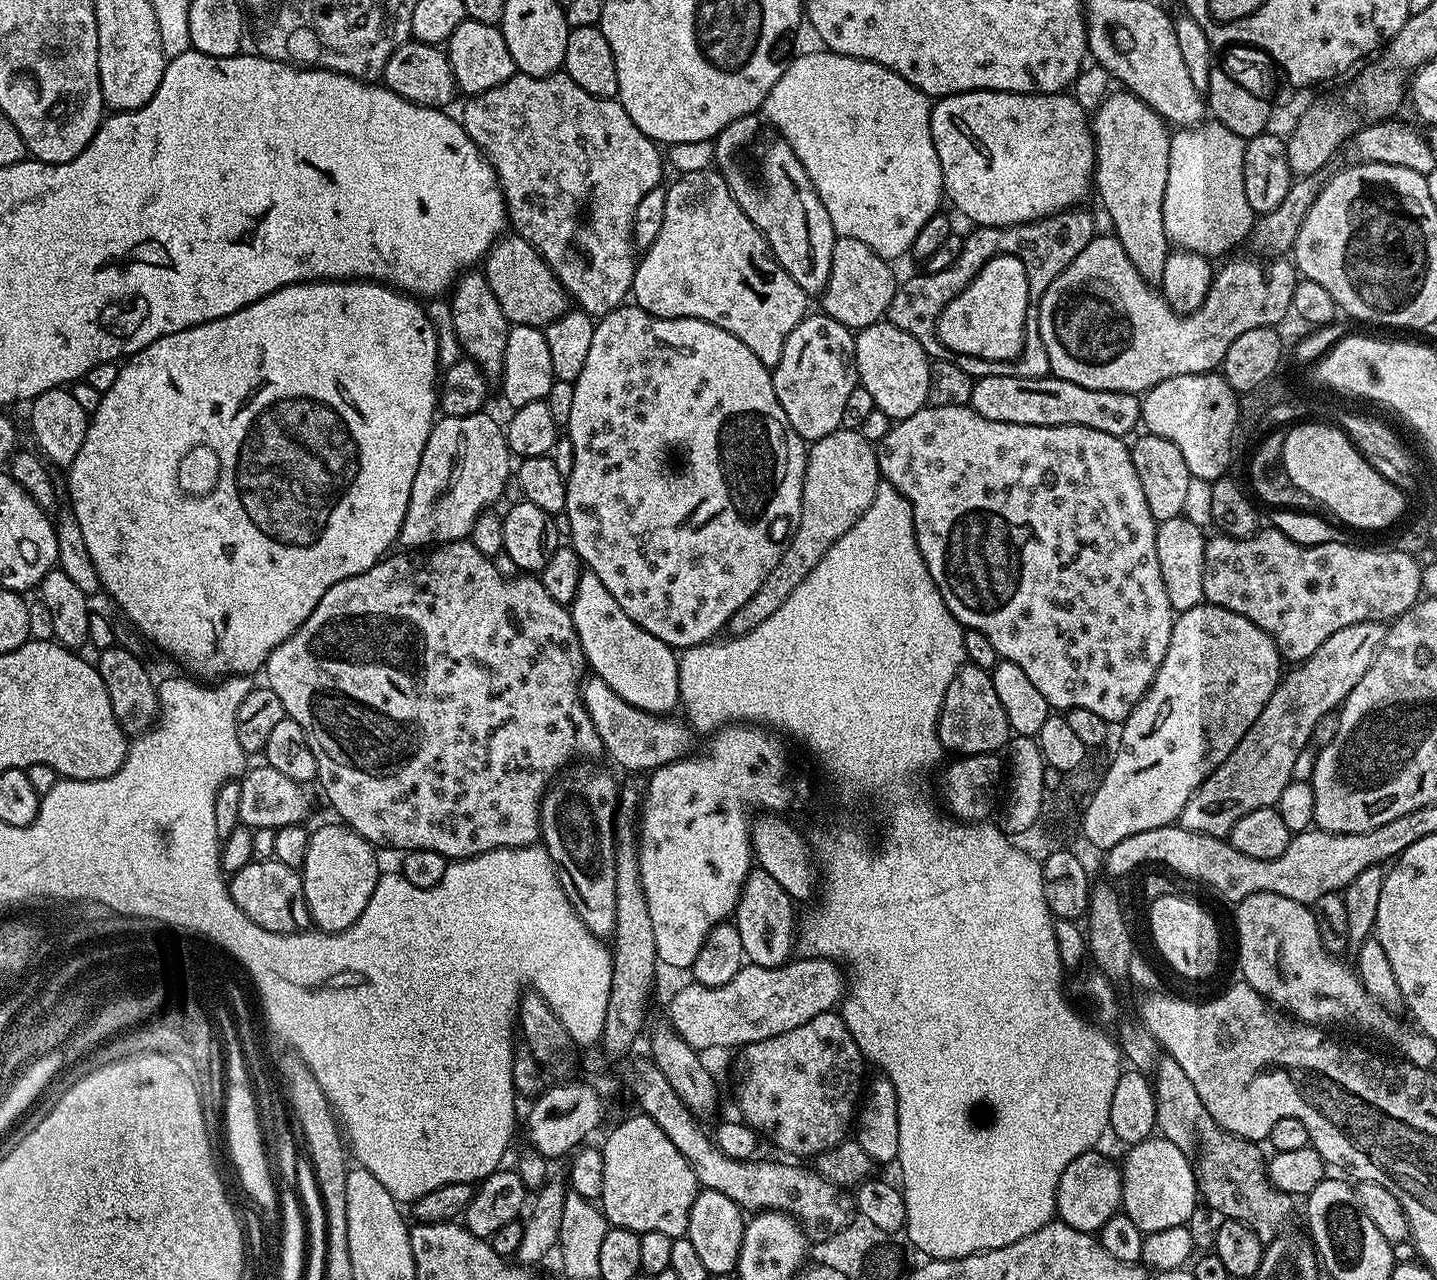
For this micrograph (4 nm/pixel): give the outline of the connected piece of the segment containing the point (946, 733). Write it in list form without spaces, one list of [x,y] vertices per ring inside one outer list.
[[[965,662],[958,674],[954,674],[954,682],[950,682],[942,698],[938,738],[942,747],[949,753],[956,752],[952,754],[957,757],[996,754],[1007,745],[1010,729],[1006,722],[1006,710],[1002,710],[1002,702],[998,702],[991,672]]]

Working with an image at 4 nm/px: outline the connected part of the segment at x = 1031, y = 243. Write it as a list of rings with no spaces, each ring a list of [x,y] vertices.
[[[1077,206],[1068,208],[1065,212],[1055,212],[1053,216],[1043,216],[1040,220],[1031,220],[1029,224],[1015,224],[1014,226],[998,226],[997,228],[973,227],[969,236],[963,237],[964,245],[958,250],[958,258],[946,266],[946,270],[928,272],[924,276],[912,276],[908,281],[897,287],[894,298],[888,307],[887,323],[898,326],[898,330],[906,330],[910,338],[914,338],[922,346],[922,350],[933,361],[951,360],[954,353],[939,340],[936,324],[943,308],[957,298],[972,279],[982,270],[986,262],[990,262],[996,255],[1020,256],[1026,268],[1026,278],[1029,284],[1029,300],[1026,306],[1025,323],[1029,327],[1028,338],[1024,340],[1023,358],[1018,365],[999,365],[995,361],[983,360],[978,357],[957,355],[955,362],[973,378],[981,376],[1011,376],[1019,372],[1021,376],[1047,376],[1048,359],[1046,346],[1042,346],[1040,333],[1040,300],[1046,294],[1050,282],[1090,246],[1090,242],[1098,235],[1096,220],[1087,212],[1087,207]]]

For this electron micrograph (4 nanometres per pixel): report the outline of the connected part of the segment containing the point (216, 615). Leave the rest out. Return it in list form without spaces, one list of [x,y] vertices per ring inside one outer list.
[[[318,280],[318,281],[315,281],[315,282],[309,282],[309,283],[307,283],[307,284],[291,284],[291,285],[290,285],[290,286],[286,286],[286,287],[285,287],[285,288],[280,288],[280,289],[278,289],[278,290],[277,290],[277,291],[276,291],[276,292],[275,292],[275,293],[274,293],[274,294],[270,294],[270,295],[269,295],[269,296],[267,296],[267,297],[266,297],[266,298],[262,298],[262,299],[261,299],[261,300],[259,300],[259,301],[258,301],[258,302],[254,302],[254,303],[253,303],[253,304],[251,304],[251,305],[250,305],[250,306],[246,306],[246,307],[245,307],[245,308],[243,308],[243,309],[242,309],[242,310],[238,310],[238,311],[237,311],[237,312],[235,312],[235,313],[234,313],[234,314],[230,314],[230,315],[229,315],[229,316],[227,316],[227,317],[226,317],[226,318],[218,318],[218,319],[217,319],[217,320],[215,320],[215,321],[214,321],[214,322],[206,322],[206,323],[205,323],[205,324],[199,324],[199,325],[198,325],[198,326],[194,326],[194,327],[193,327],[193,328],[187,328],[187,329],[186,329],[186,330],[178,330],[178,334],[166,334],[166,335],[165,335],[165,336],[163,336],[163,337],[162,337],[162,338],[158,338],[158,342],[150,342],[150,346],[146,346],[146,347],[145,347],[145,348],[143,348],[143,350],[141,350],[141,352],[135,352],[135,354],[134,354],[134,355],[132,355],[132,356],[129,356],[129,357],[127,357],[127,359],[125,359],[125,360],[124,360],[124,361],[123,361],[123,363],[121,363],[121,364],[120,364],[120,373],[119,373],[119,374],[118,374],[118,379],[116,379],[116,381],[114,381],[114,386],[110,386],[110,390],[106,390],[106,391],[105,391],[105,392],[104,392],[104,393],[102,393],[102,395],[101,395],[101,397],[100,397],[100,405],[99,405],[99,406],[98,406],[98,410],[97,410],[97,411],[96,411],[96,412],[94,412],[94,413],[91,413],[91,416],[90,416],[90,419],[89,419],[89,422],[88,422],[88,429],[87,429],[87,430],[86,430],[86,438],[85,438],[85,439],[84,439],[84,441],[83,441],[83,442],[82,442],[82,450],[78,450],[78,458],[74,458],[74,462],[73,462],[73,463],[72,463],[72,464],[71,464],[71,465],[70,465],[70,467],[69,467],[69,468],[67,468],[67,470],[66,470],[66,476],[68,476],[68,496],[69,496],[69,498],[70,498],[70,499],[72,499],[72,501],[70,501],[70,507],[71,507],[71,510],[72,510],[72,512],[73,512],[73,514],[75,514],[75,515],[76,515],[76,517],[77,517],[77,518],[78,518],[78,526],[82,526],[82,539],[84,539],[84,540],[85,540],[85,542],[86,542],[86,550],[90,550],[90,558],[91,558],[91,559],[93,559],[93,561],[94,561],[94,566],[95,566],[95,568],[96,568],[96,573],[97,573],[97,574],[98,574],[98,576],[99,576],[99,578],[100,578],[100,584],[101,584],[101,587],[102,587],[102,588],[103,588],[103,589],[104,589],[104,590],[105,590],[105,591],[106,591],[106,592],[107,592],[107,590],[108,590],[108,592],[109,592],[109,594],[110,594],[110,595],[112,595],[112,600],[113,600],[113,602],[114,602],[114,603],[116,603],[116,604],[117,604],[117,606],[118,606],[118,607],[120,607],[120,608],[121,608],[121,610],[122,610],[122,611],[124,611],[124,616],[125,616],[125,618],[126,618],[126,619],[128,619],[128,620],[129,620],[129,622],[130,622],[130,623],[132,623],[132,624],[133,624],[133,626],[134,626],[134,627],[136,627],[136,628],[137,628],[137,630],[138,630],[138,631],[140,631],[140,632],[141,632],[141,634],[142,634],[142,635],[144,635],[144,636],[145,636],[145,638],[146,638],[146,639],[148,639],[148,640],[153,640],[153,642],[154,642],[154,643],[156,643],[156,644],[157,644],[157,646],[158,646],[158,647],[160,647],[160,648],[161,648],[161,650],[162,650],[162,651],[164,651],[164,652],[169,652],[169,654],[170,654],[170,655],[172,655],[172,656],[173,656],[173,658],[174,658],[174,659],[176,659],[176,660],[181,660],[181,662],[182,662],[182,663],[184,663],[184,664],[185,664],[185,666],[186,666],[186,667],[188,667],[188,668],[189,668],[189,670],[188,670],[188,669],[187,669],[187,671],[188,671],[188,672],[189,672],[189,673],[192,673],[192,672],[197,672],[197,674],[196,674],[196,673],[192,673],[192,674],[195,674],[195,675],[196,675],[196,676],[197,676],[197,677],[200,677],[200,676],[205,676],[205,678],[204,678],[204,677],[200,677],[200,678],[203,678],[203,679],[204,679],[204,680],[205,680],[205,681],[208,681],[208,682],[212,682],[212,681],[215,681],[215,680],[216,680],[216,679],[217,679],[217,678],[227,678],[227,677],[230,677],[230,676],[247,676],[247,675],[249,675],[249,674],[256,674],[256,672],[257,672],[257,673],[259,673],[259,672],[260,672],[260,671],[261,671],[261,669],[263,669],[263,666],[264,666],[264,663],[265,663],[265,662],[267,662],[267,660],[268,660],[268,656],[269,656],[269,654],[270,654],[270,653],[272,653],[272,651],[274,651],[274,649],[275,649],[275,648],[277,648],[277,647],[278,647],[278,645],[280,645],[280,644],[281,644],[281,643],[282,643],[282,642],[286,642],[286,638],[290,638],[290,634],[294,634],[294,630],[298,630],[298,626],[302,626],[302,622],[306,622],[306,618],[310,618],[310,614],[311,614],[311,613],[312,613],[312,611],[313,611],[313,610],[314,610],[314,606],[318,606],[318,602],[322,602],[322,594],[326,594],[326,590],[330,590],[330,586],[334,586],[334,585],[335,585],[335,584],[337,584],[337,583],[338,583],[338,582],[342,582],[342,581],[343,581],[343,580],[345,580],[345,579],[346,579],[346,578],[354,578],[354,577],[355,577],[355,576],[357,576],[357,575],[358,575],[358,574],[362,574],[362,573],[363,573],[363,572],[365,572],[365,571],[366,571],[366,570],[370,570],[370,569],[371,569],[371,568],[372,568],[372,567],[373,567],[373,566],[374,566],[374,565],[376,565],[376,563],[378,563],[378,562],[379,562],[379,560],[383,560],[383,559],[384,559],[384,557],[385,557],[385,556],[387,556],[387,555],[389,555],[389,552],[390,552],[390,549],[391,549],[391,548],[388,548],[388,547],[390,547],[390,546],[391,546],[391,544],[393,544],[393,545],[395,545],[395,544],[396,544],[396,543],[397,543],[397,541],[399,541],[399,539],[400,539],[400,531],[401,531],[401,530],[402,530],[402,518],[406,518],[406,506],[410,506],[410,490],[411,490],[411,489],[412,489],[412,487],[413,487],[413,486],[414,486],[414,474],[418,474],[418,462],[419,462],[419,461],[420,461],[420,459],[421,459],[421,458],[422,458],[422,450],[426,450],[426,438],[430,438],[430,430],[431,430],[431,429],[432,429],[432,425],[433,425],[433,423],[434,423],[434,421],[435,421],[435,420],[436,420],[436,419],[437,419],[437,416],[438,416],[438,372],[437,372],[437,376],[436,376],[436,368],[437,368],[437,369],[439,369],[439,368],[440,368],[440,367],[441,367],[441,362],[440,362],[440,360],[439,360],[439,354],[438,354],[438,334],[437,334],[437,333],[436,333],[436,330],[435,330],[435,326],[433,326],[433,325],[432,325],[432,324],[431,324],[431,320],[430,320],[430,318],[429,318],[429,317],[428,317],[428,316],[427,316],[427,310],[426,310],[426,308],[425,308],[425,305],[424,305],[424,304],[423,304],[423,303],[421,303],[421,301],[420,301],[420,300],[419,300],[419,299],[416,299],[416,298],[413,298],[413,297],[411,297],[411,296],[409,296],[409,295],[408,295],[408,293],[407,293],[407,292],[401,292],[401,291],[400,291],[400,289],[398,289],[398,288],[389,288],[389,287],[388,287],[388,285],[386,285],[386,284],[382,284],[382,283],[379,283],[379,282],[377,282],[377,281],[375,281],[375,280]]]

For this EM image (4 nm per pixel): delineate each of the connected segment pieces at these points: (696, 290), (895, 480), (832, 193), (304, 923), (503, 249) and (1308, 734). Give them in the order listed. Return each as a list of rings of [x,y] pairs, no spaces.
[[[709,167],[706,170],[698,170],[697,172],[686,172],[677,175],[675,178],[677,180],[673,184],[669,183],[667,185],[666,218],[662,218],[662,230],[658,230],[658,238],[639,257],[636,266],[630,293],[635,307],[646,310],[652,316],[698,318],[702,322],[710,322],[714,326],[734,334],[734,338],[738,338],[743,344],[750,346],[750,350],[754,350],[758,362],[762,362],[769,370],[775,368],[778,358],[782,358],[782,346],[786,346],[786,338],[790,338],[790,330],[794,330],[794,326],[798,326],[798,322],[803,320],[809,311],[809,297],[798,286],[798,282],[794,282],[794,278],[790,278],[790,274],[786,274],[786,270],[773,258],[771,250],[768,249],[766,238],[760,233],[758,226],[754,226],[754,222],[750,222],[750,218],[746,218],[742,206],[738,206],[738,202],[734,202],[734,194],[730,194],[730,186],[726,186],[726,182],[719,170],[713,170]]]
[[[942,405],[941,408],[922,407],[909,420],[893,423],[890,431],[878,442],[880,475],[887,483],[894,485],[900,493],[907,496],[912,507],[916,545],[926,562],[926,570],[930,570],[930,578],[934,578],[934,582],[942,594],[942,602],[946,602],[953,618],[959,624],[963,624],[965,629],[973,628],[982,634],[986,634],[986,638],[990,638],[990,642],[994,645],[994,650],[999,659],[1014,662],[1014,666],[1022,666],[1026,678],[1030,678],[1030,682],[1034,682],[1034,687],[1042,693],[1042,698],[1046,698],[1049,709],[1081,708],[1082,710],[1090,710],[1109,722],[1124,721],[1132,713],[1134,706],[1138,706],[1138,702],[1154,682],[1154,674],[1158,670],[1158,666],[1162,666],[1162,658],[1166,658],[1166,646],[1170,646],[1170,634],[1172,633],[1174,619],[1170,598],[1166,598],[1166,585],[1162,583],[1162,570],[1158,570],[1158,546],[1154,546],[1158,521],[1150,514],[1150,506],[1146,506],[1146,494],[1142,491],[1142,482],[1138,482],[1138,470],[1134,470],[1132,449],[1127,443],[1124,443],[1125,441],[1121,437],[1102,434],[1102,430],[1090,430],[1086,426],[1043,428],[1042,426],[1022,426],[1010,422],[994,422],[990,418],[982,418],[970,406],[964,407],[962,405]]]
[[[819,50],[820,52],[808,52],[797,60],[789,59],[784,66],[782,78],[774,82],[770,94],[762,105],[762,116],[767,123],[779,132],[783,140],[794,150],[798,162],[806,170],[818,198],[822,198],[822,206],[826,206],[826,214],[830,214],[830,222],[834,226],[837,237],[858,238],[858,242],[866,242],[874,254],[878,254],[884,260],[896,262],[900,255],[911,253],[914,238],[918,238],[918,230],[930,222],[932,216],[941,211],[940,200],[945,199],[944,179],[942,178],[942,166],[938,162],[938,150],[934,150],[934,138],[932,137],[932,104],[925,92],[918,91],[913,84],[906,82],[897,72],[883,68],[869,60],[859,60],[853,56],[843,56],[837,52]]]
[[[274,858],[253,860],[252,863],[242,866],[242,870],[231,873],[228,893],[238,910],[242,910],[242,914],[246,914],[250,922],[258,922],[262,930],[299,933],[309,927],[310,917],[304,897],[303,875],[290,866],[282,866],[282,862]]]
[[[518,235],[501,236],[484,257],[482,271],[486,282],[490,282],[490,290],[494,290],[494,298],[498,298],[498,306],[502,306],[502,314],[506,314],[509,325],[521,324],[543,329],[569,311],[568,292],[558,282],[550,266],[540,257],[538,250],[534,250],[530,242]]]
[[[1379,620],[1358,622],[1330,634],[1312,657],[1303,661],[1292,673],[1285,675],[1280,684],[1270,694],[1270,702],[1254,718],[1254,726],[1242,734],[1242,742],[1234,746],[1230,758],[1218,766],[1198,786],[1198,790],[1186,802],[1178,824],[1179,827],[1206,834],[1207,836],[1227,837],[1238,818],[1246,818],[1250,810],[1275,808],[1282,790],[1292,780],[1294,761],[1302,754],[1312,738],[1314,726],[1322,719],[1322,714],[1334,712],[1343,704],[1345,698],[1362,682],[1362,674],[1370,670],[1378,650],[1382,650],[1388,628]]]

